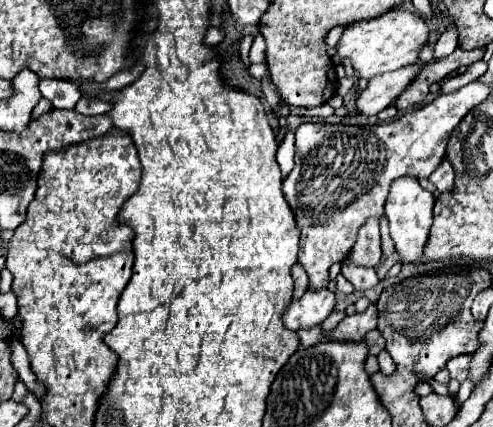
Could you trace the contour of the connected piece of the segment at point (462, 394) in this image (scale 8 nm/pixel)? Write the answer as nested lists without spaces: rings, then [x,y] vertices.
[[[466,379],[460,384],[460,388],[457,392],[457,400],[455,401],[455,407],[457,411],[463,405],[463,402],[471,395],[471,392],[474,390],[474,384],[471,380]]]

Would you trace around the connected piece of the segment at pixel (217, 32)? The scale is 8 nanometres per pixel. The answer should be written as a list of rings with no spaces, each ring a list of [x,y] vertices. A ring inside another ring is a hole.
[[[222,26],[210,27],[205,32],[205,42],[203,44],[209,44],[209,46],[216,46],[225,38],[225,31]]]

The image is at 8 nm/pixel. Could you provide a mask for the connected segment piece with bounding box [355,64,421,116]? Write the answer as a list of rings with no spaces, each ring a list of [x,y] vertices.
[[[413,64],[409,68],[385,72],[369,80],[367,88],[361,90],[361,94],[355,100],[357,112],[363,116],[377,116],[381,110],[395,102],[395,98],[407,88],[407,84],[417,76],[419,70],[421,64]]]

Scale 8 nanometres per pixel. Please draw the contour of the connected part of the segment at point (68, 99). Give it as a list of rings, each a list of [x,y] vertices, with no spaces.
[[[41,80],[39,90],[43,98],[47,98],[53,104],[53,108],[59,108],[59,110],[61,108],[73,110],[77,100],[81,98],[79,86],[71,80]]]

